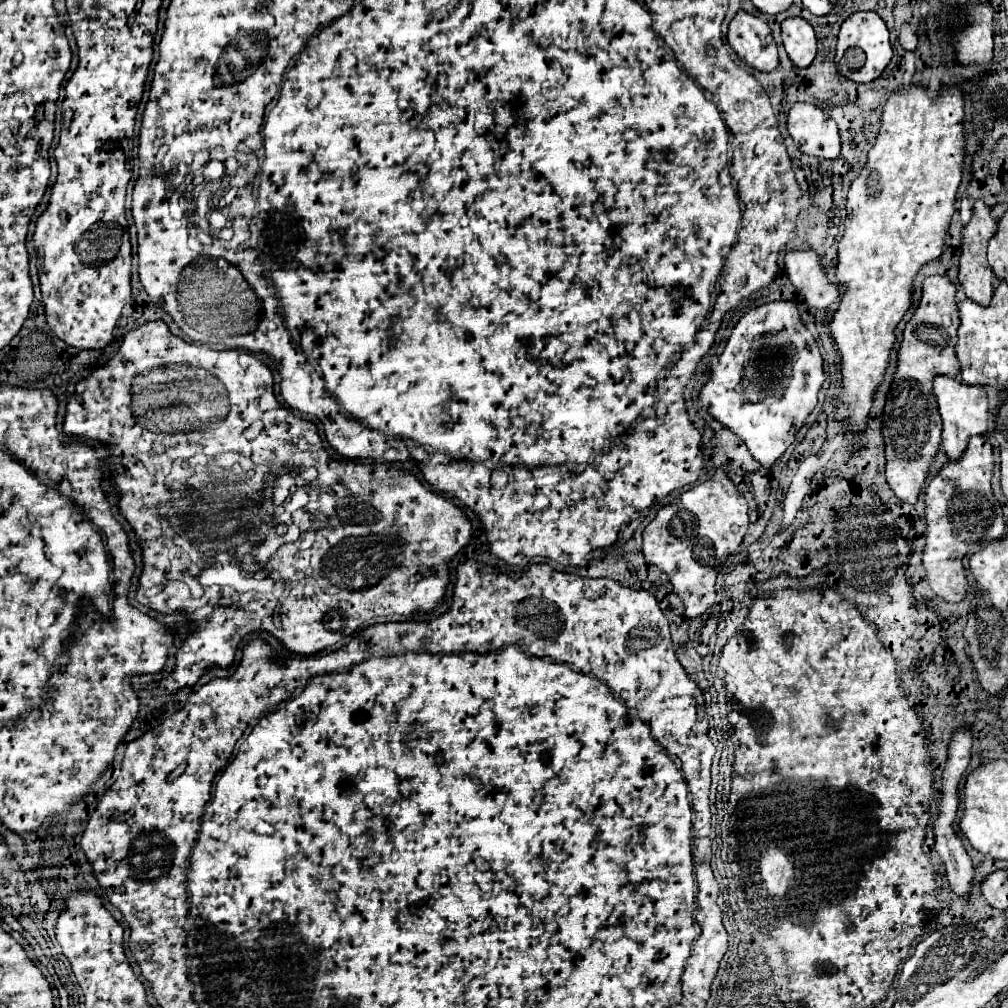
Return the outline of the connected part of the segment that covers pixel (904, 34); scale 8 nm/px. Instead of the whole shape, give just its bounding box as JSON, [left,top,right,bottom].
[898,25,918,51]

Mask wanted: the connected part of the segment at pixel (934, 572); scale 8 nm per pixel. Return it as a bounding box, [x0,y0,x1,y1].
[924,435,1006,603]

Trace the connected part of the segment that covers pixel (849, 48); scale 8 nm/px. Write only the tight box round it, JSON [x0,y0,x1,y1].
[836,11,892,83]

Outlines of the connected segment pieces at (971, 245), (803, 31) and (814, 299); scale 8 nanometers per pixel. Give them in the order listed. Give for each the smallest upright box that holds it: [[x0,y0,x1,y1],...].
[[958,201,996,305],[782,17,816,67],[784,251,838,309]]

